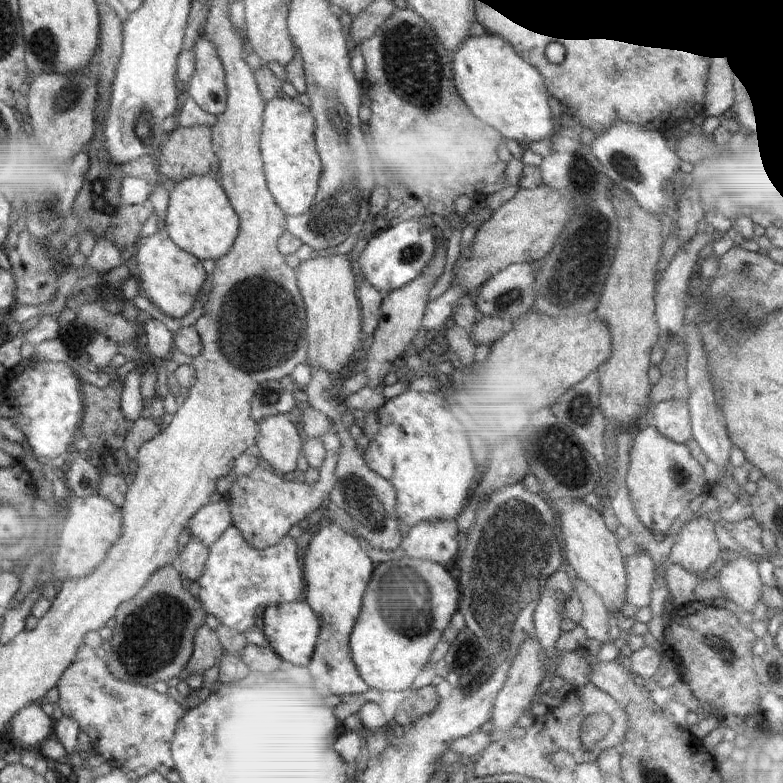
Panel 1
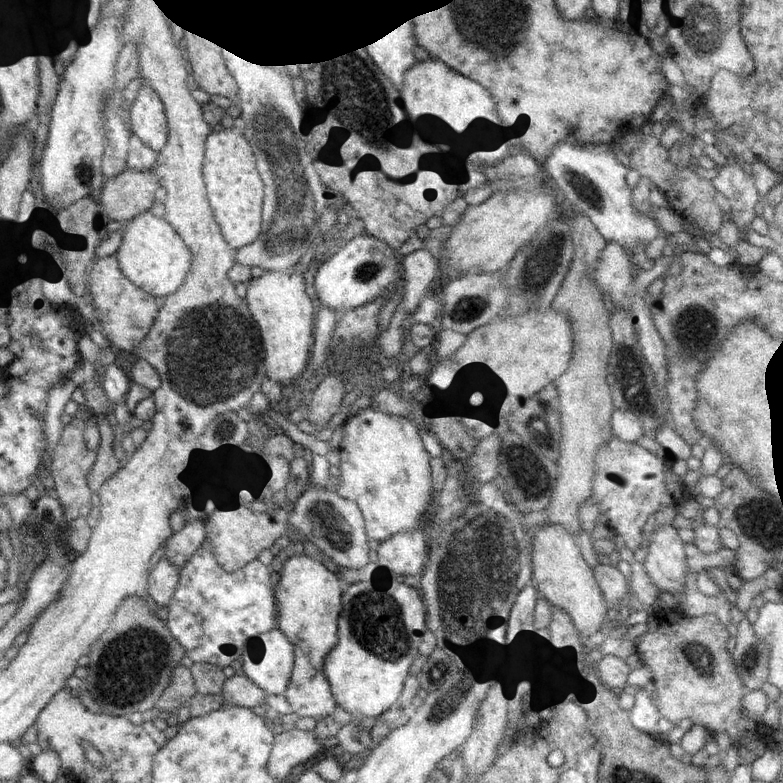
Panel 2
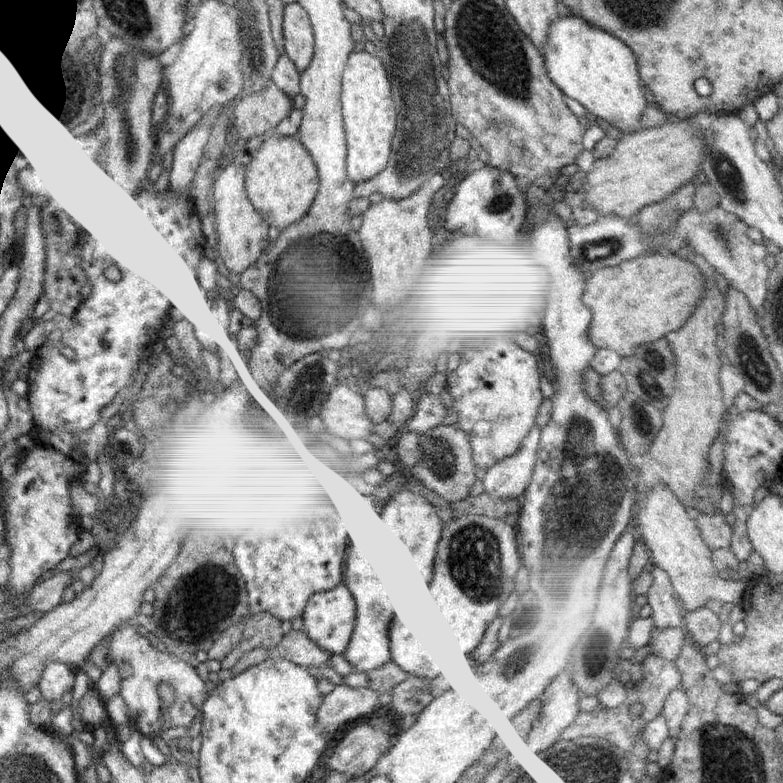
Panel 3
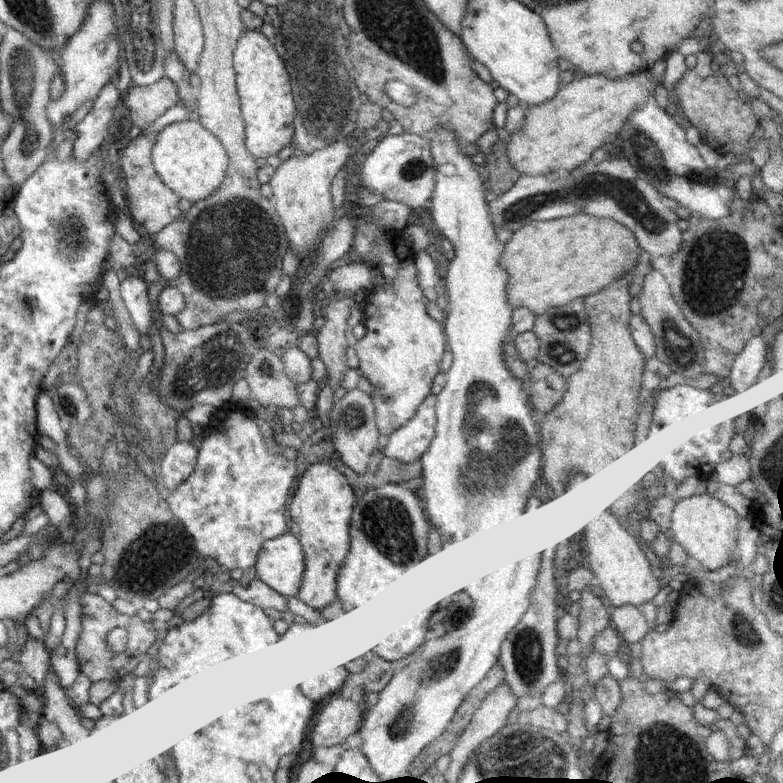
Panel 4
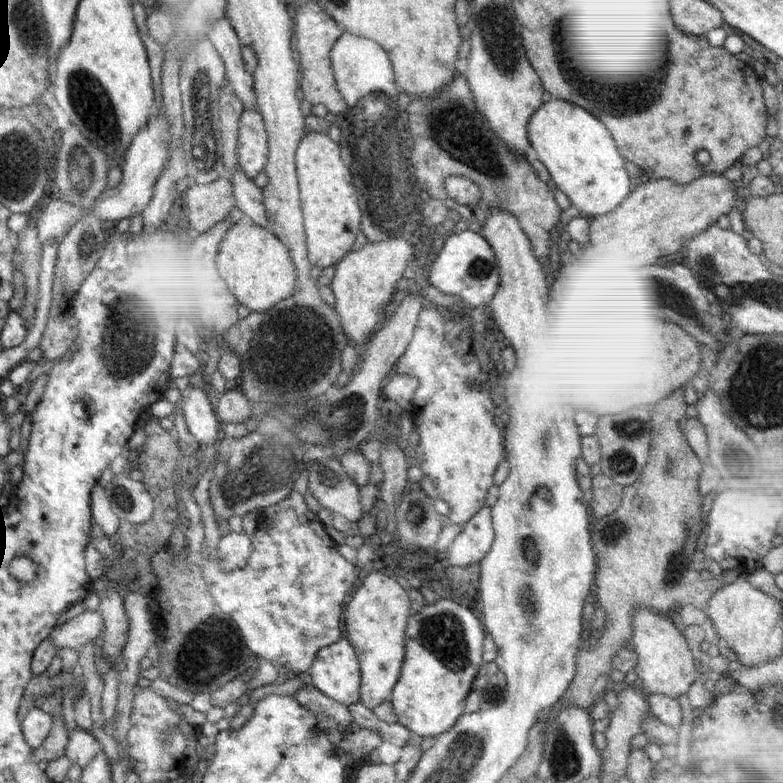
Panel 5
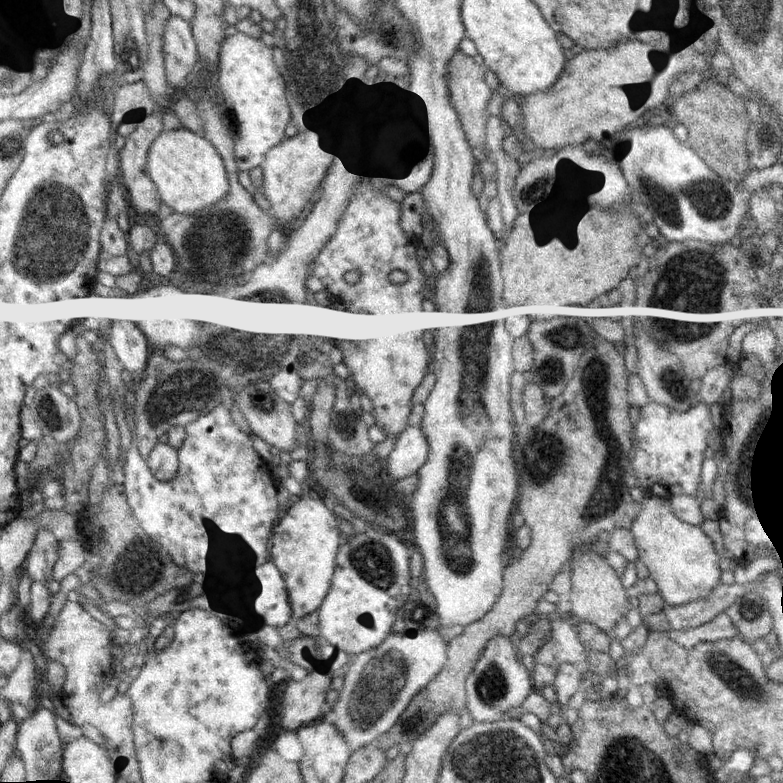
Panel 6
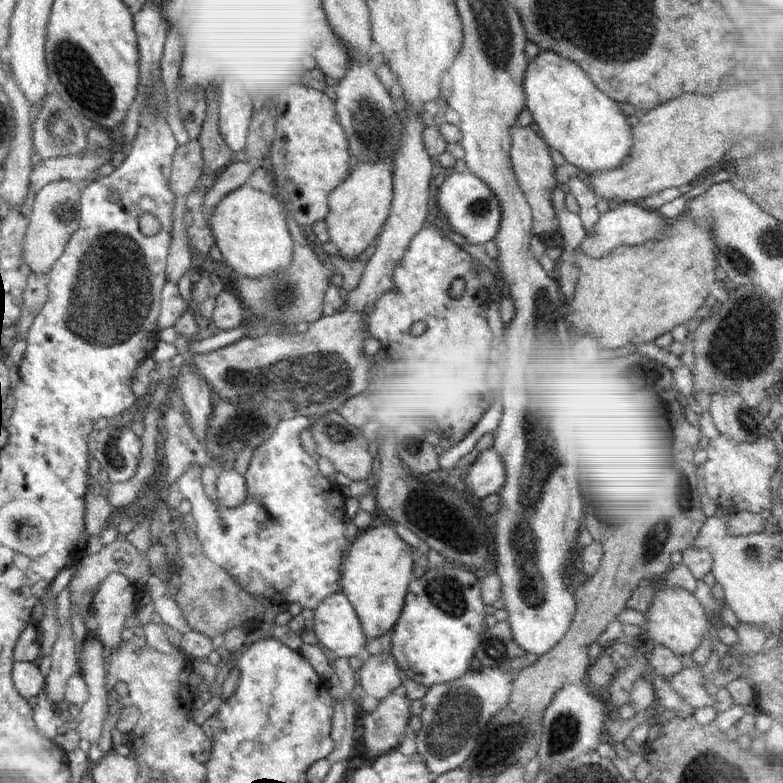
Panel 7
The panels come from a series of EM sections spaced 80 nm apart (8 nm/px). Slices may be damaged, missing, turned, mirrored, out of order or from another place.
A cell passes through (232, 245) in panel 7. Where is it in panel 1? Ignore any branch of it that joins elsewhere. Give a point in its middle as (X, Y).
(200, 220)

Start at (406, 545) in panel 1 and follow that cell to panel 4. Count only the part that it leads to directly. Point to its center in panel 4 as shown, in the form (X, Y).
(407, 444)

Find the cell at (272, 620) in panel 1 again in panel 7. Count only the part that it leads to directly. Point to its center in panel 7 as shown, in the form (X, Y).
(337, 626)

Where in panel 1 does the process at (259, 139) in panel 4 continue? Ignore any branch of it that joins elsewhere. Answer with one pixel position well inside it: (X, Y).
(293, 167)

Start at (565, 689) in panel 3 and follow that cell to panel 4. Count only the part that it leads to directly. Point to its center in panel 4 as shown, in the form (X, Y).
(492, 717)

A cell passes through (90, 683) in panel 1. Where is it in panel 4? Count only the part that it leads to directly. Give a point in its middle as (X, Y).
(97, 661)

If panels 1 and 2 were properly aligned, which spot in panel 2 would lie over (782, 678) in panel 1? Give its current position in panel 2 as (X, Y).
(757, 679)

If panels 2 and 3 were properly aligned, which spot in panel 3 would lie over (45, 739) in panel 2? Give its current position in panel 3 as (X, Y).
(107, 671)

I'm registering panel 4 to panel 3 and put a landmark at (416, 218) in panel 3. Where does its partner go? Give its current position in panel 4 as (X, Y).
(325, 188)

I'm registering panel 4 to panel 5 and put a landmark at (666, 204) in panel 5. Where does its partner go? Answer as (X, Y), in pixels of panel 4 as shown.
(603, 95)

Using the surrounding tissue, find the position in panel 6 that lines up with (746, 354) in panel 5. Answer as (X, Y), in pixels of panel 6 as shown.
(675, 255)

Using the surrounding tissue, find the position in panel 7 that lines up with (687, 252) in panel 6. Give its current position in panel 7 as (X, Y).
(750, 290)

